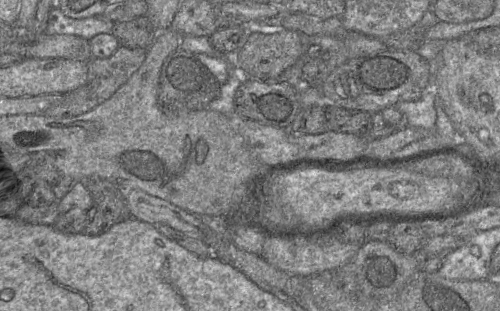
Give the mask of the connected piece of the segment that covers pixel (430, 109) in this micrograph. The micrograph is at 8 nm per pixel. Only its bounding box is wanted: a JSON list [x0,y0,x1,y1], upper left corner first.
[395,84,436,131]

